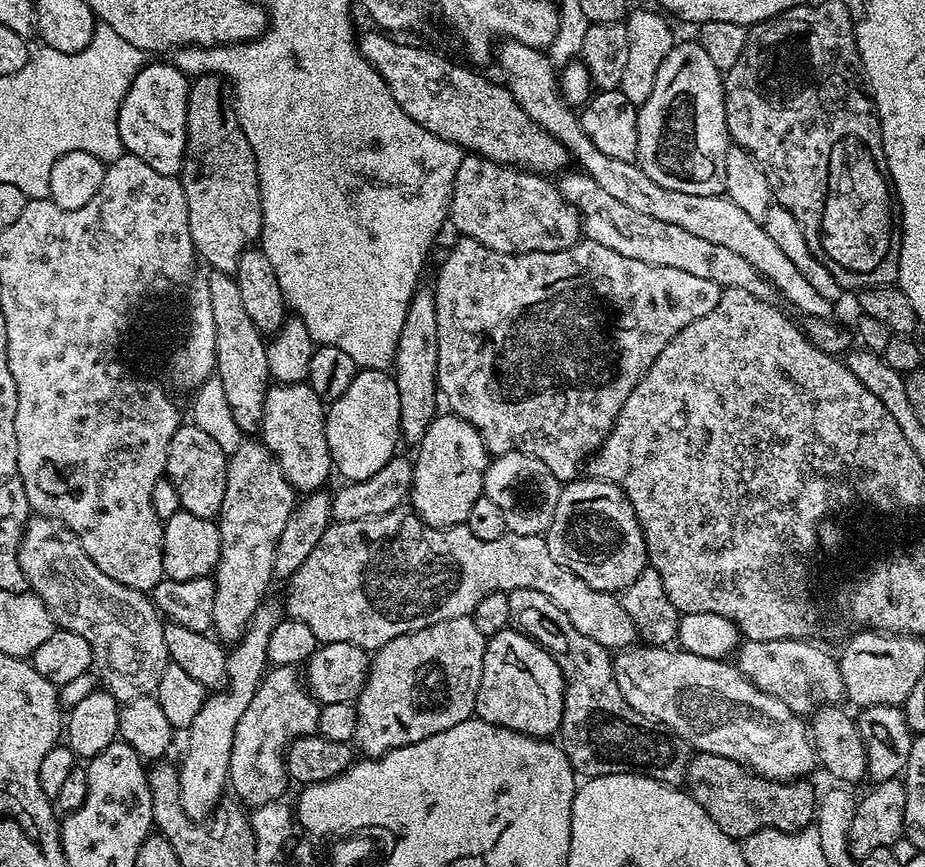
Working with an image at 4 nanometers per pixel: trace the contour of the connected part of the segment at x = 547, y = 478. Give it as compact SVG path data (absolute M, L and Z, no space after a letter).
M507 452L489 463L484 475L484 495L502 509L506 526L513 536L544 536L550 522L554 522L554 510L562 481L554 478L538 458L521 452Z

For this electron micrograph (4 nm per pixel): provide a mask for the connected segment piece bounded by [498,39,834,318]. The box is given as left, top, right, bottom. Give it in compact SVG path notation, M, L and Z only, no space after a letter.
M507 39L499 45L498 56L499 52L500 66L506 76L504 78L506 87L514 94L518 104L526 110L526 114L530 114L532 120L538 122L547 132L557 136L567 146L568 153L575 160L575 163L577 160L581 164L577 165L582 169L584 175L594 178L594 182L598 182L598 186L602 186L602 190L606 190L606 194L618 198L618 202L630 206L630 210L638 210L650 218L658 218L662 222L682 226L682 230L690 230L690 234L698 234L698 238L706 238L706 242L714 242L716 246L726 246L729 250L734 250L734 254L746 258L746 262L750 262L750 266L754 266L754 270L759 272L778 292L781 292L798 311L804 312L805 317L822 316L828 318L833 315L831 313L832 308L834 308L833 301L822 298L822 294L818 294L818 290L814 290L814 286L810 286L810 282L806 282L802 270L798 270L798 266L794 266L794 262L790 262L790 258L786 258L786 254L782 254L781 248L774 243L774 238L770 238L770 234L766 234L763 223L750 218L750 214L745 214L739 206L734 206L734 202L729 196L723 194L699 196L698 194L682 194L682 190L666 190L662 186L658 186L658 182L654 182L654 178L650 178L650 174L643 172L639 163L618 162L618 158L606 158L606 154L602 154L602 150L598 150L598 146L594 146L594 142L590 142L586 130L582 130L582 122L577 109L564 101L564 95L560 93L558 68L553 64L547 51L526 46L525 43L520 43L517 40Z

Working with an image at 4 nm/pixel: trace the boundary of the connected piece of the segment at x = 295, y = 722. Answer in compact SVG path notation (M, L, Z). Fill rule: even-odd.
M269 667L265 671L254 698L250 698L250 706L246 706L234 730L228 782L231 791L236 791L235 799L241 805L255 810L283 797L280 795L290 785L286 763L288 746L300 736L310 736L316 732L321 707L320 701L313 698L296 668Z

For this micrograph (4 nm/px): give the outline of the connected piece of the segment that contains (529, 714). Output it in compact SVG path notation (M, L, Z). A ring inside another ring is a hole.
M512 626L487 637L475 715L527 736L552 738L559 733L563 713L564 675L551 652Z

